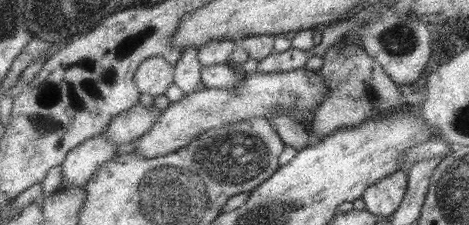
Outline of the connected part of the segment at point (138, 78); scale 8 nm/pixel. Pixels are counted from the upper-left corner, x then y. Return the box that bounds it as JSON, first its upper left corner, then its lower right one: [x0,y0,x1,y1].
[133,56,174,97]

